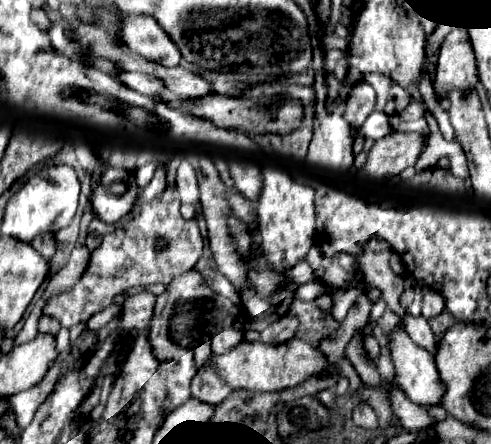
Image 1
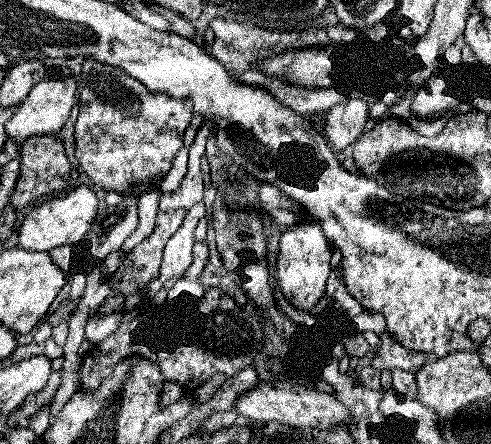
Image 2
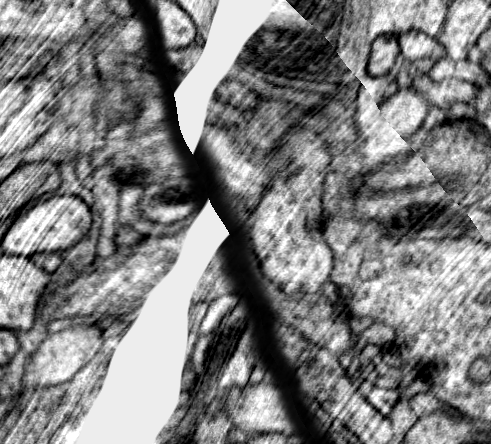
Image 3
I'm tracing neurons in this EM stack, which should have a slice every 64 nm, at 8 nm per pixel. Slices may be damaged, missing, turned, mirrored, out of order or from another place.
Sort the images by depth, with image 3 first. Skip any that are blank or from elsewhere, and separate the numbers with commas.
3, 1, 2

